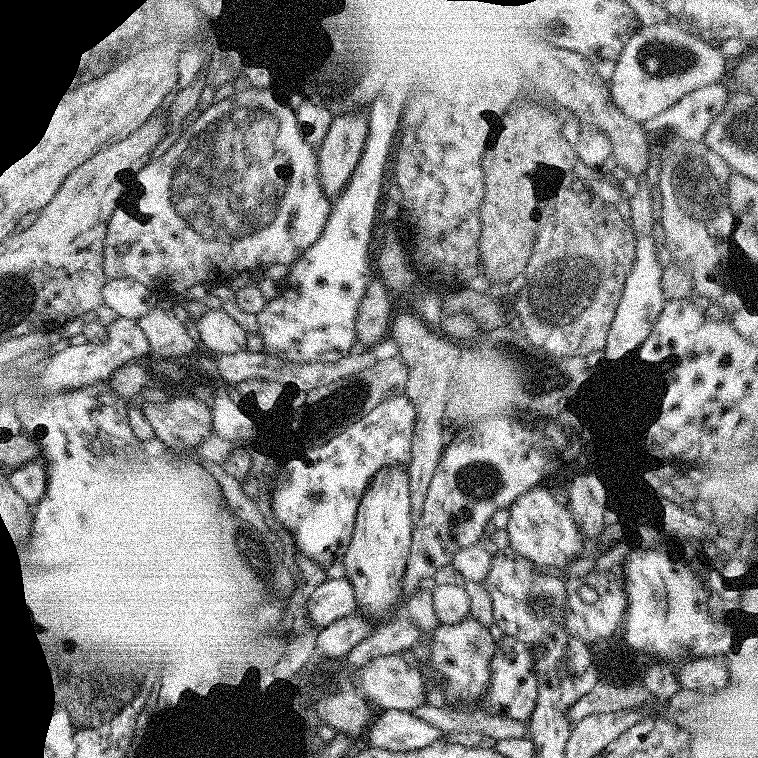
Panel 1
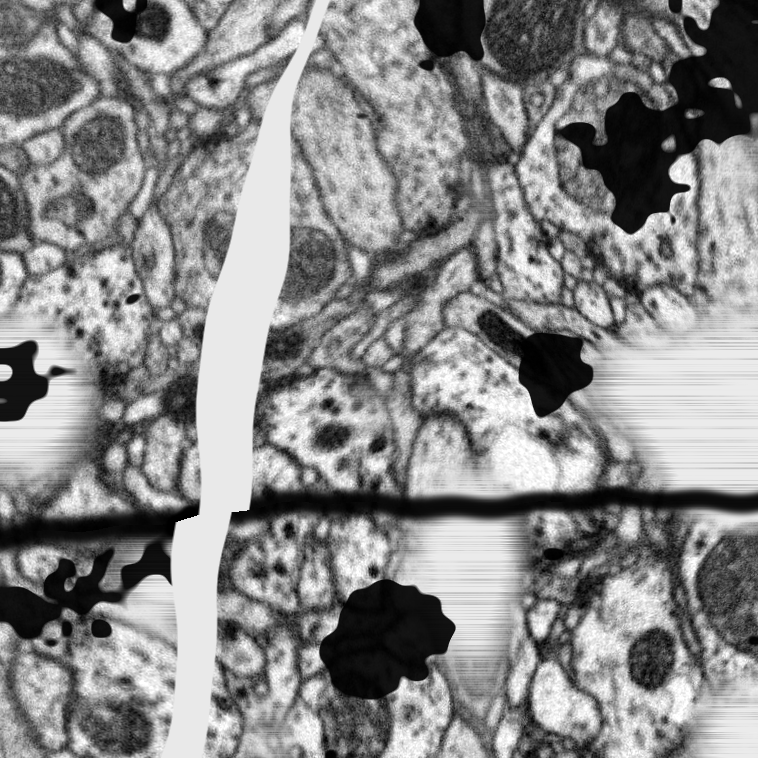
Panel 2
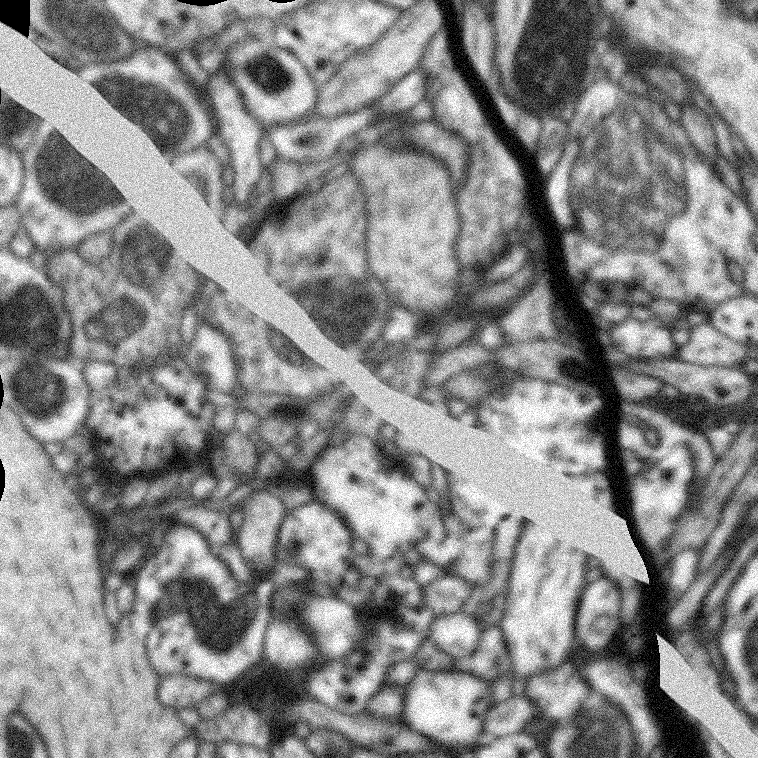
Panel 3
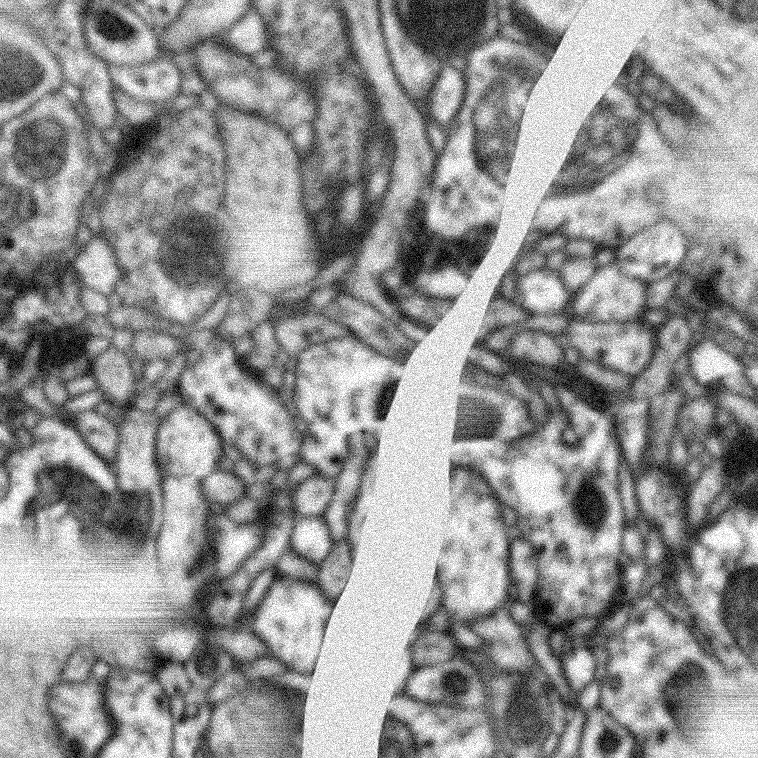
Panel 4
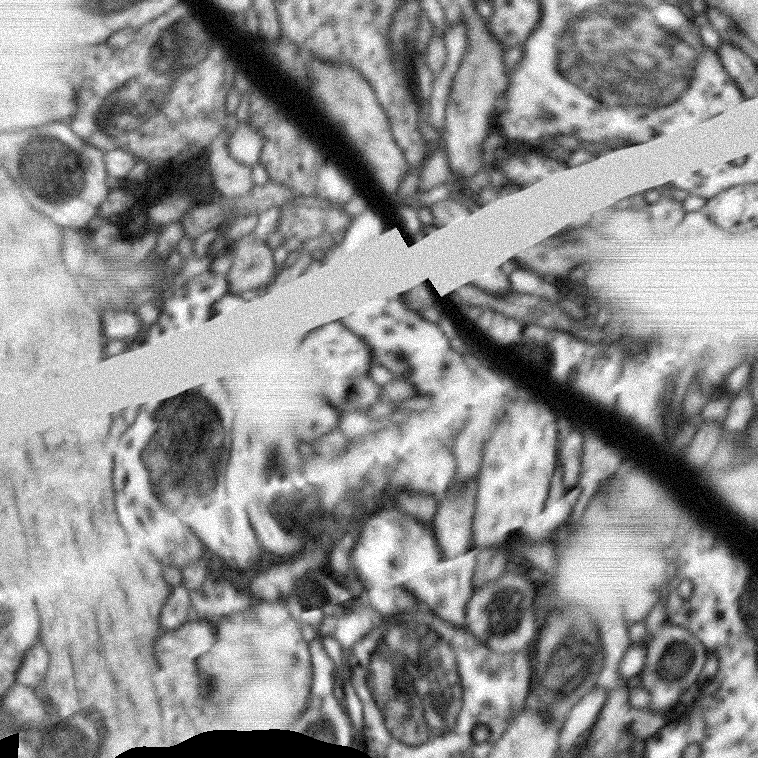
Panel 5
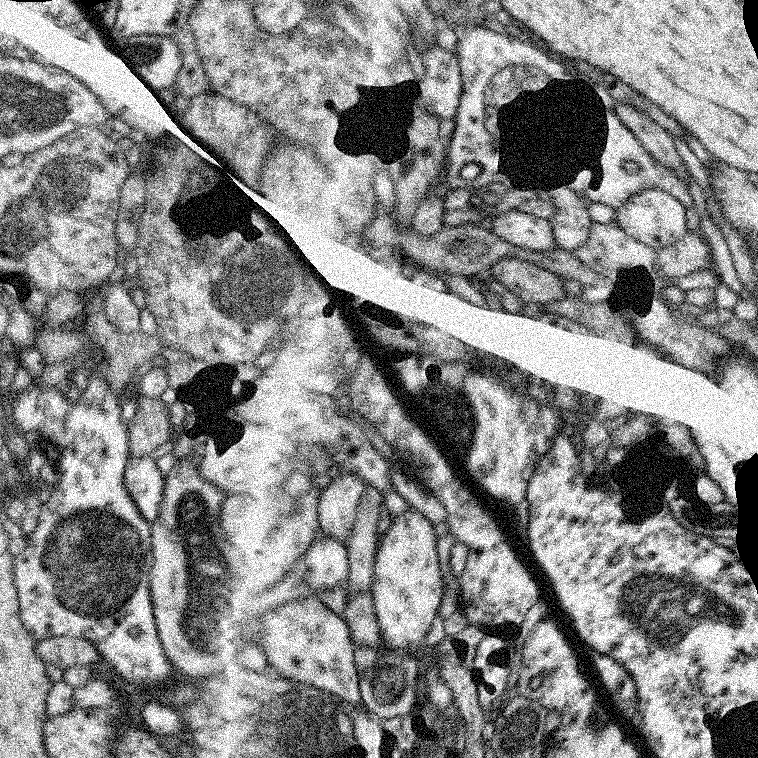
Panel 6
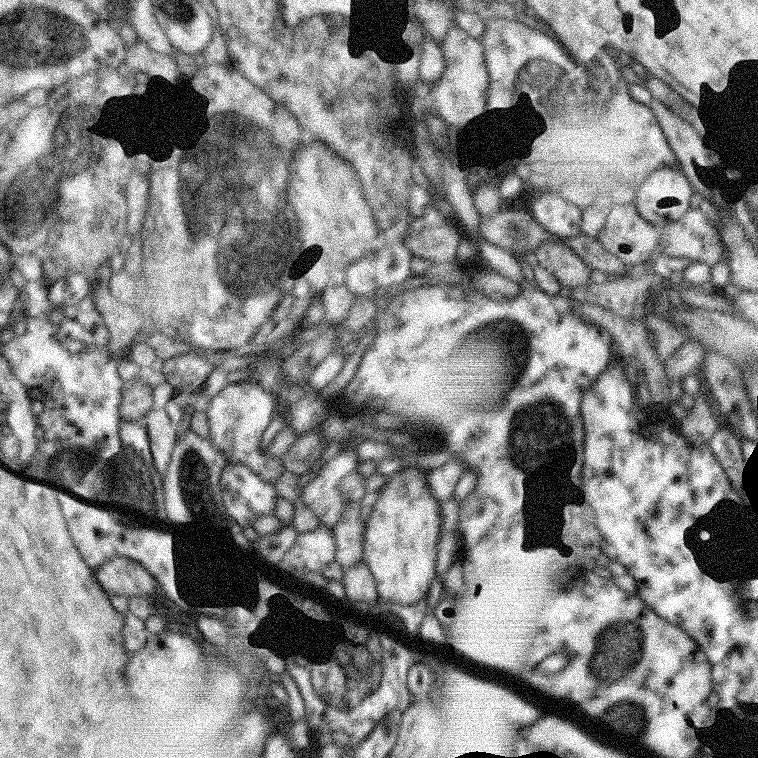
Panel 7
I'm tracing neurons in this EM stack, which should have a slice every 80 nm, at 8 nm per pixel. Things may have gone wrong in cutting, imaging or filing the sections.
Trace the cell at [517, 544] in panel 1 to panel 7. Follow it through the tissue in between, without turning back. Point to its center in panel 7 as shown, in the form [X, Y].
[237, 419]

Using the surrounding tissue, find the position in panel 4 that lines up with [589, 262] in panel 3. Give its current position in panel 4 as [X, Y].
[493, 208]

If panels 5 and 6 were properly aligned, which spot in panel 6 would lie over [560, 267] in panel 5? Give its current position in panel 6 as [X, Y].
[464, 268]

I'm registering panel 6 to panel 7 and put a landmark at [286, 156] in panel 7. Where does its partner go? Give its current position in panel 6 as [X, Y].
[267, 177]

